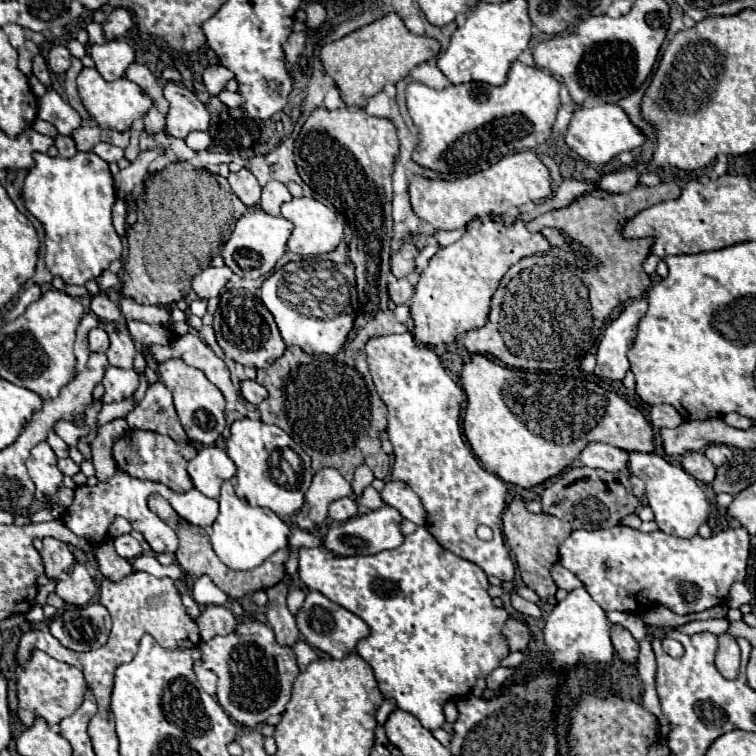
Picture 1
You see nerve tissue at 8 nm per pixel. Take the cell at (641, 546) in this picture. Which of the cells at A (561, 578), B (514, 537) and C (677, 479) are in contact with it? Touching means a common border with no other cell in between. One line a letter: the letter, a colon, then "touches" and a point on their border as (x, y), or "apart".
A: touches (572, 572)
B: touches (561, 544)
C: touches (677, 536)

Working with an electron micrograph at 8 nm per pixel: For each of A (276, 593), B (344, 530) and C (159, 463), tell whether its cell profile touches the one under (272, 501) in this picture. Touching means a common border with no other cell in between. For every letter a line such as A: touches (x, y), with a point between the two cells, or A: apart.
A: apart
B: apart
C: apart

